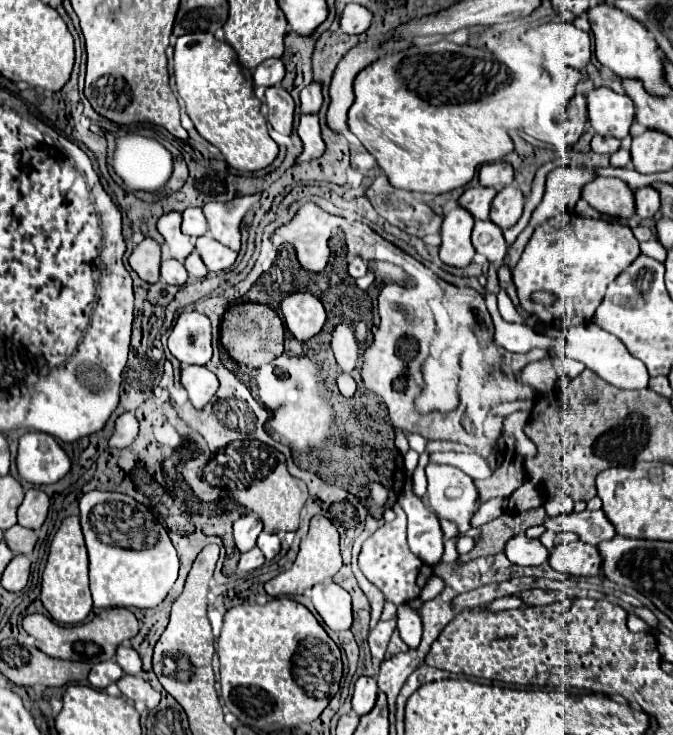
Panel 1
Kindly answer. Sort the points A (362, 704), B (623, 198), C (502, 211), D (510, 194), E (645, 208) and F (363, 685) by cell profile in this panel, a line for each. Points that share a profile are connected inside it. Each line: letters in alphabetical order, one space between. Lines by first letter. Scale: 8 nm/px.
A F
B
C D
E

